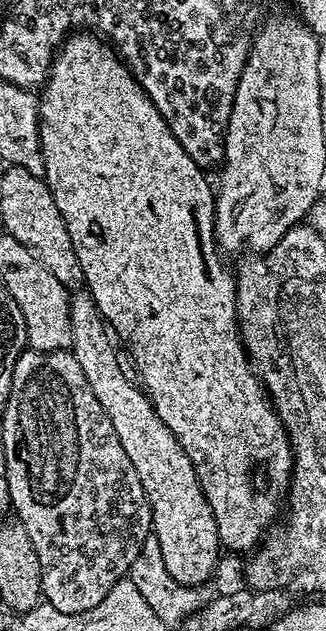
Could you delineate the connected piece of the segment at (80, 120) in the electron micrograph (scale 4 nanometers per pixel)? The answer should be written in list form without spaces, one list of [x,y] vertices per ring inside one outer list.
[[[69,34],[60,44],[38,95],[40,148],[44,158],[42,178],[54,197],[54,205],[58,205],[58,213],[62,213],[62,221],[66,221],[66,233],[70,233],[70,241],[74,241],[74,253],[78,253],[78,265],[82,265],[84,274],[83,286],[96,302],[96,308],[122,344],[123,350],[130,353],[132,366],[136,369],[142,390],[152,402],[153,409],[166,429],[174,433],[178,445],[182,445],[186,457],[190,457],[194,465],[202,493],[216,518],[221,548],[251,552],[273,526],[271,523],[276,518],[281,518],[282,508],[288,498],[288,486],[292,484],[292,446],[284,422],[273,409],[268,393],[244,351],[244,344],[240,342],[240,326],[236,324],[236,280],[233,272],[231,274],[224,268],[224,263],[220,260],[222,252],[216,242],[216,197],[213,184],[208,184],[208,179],[204,176],[207,175],[205,168],[199,167],[190,153],[186,153],[186,149],[178,145],[174,133],[170,133],[170,125],[166,125],[162,113],[158,113],[154,101],[150,101],[116,48],[105,42],[99,34],[76,34],[80,35]]]

